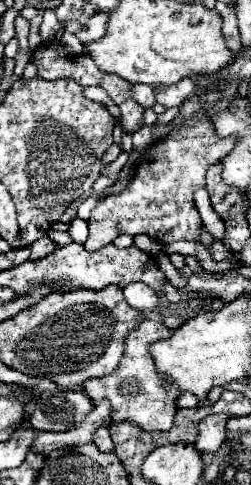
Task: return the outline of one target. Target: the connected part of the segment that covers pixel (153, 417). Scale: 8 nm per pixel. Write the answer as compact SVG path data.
M145 319L145 321L141 321L141 325L137 327L137 329L133 329L133 333L129 333L129 337L125 339L125 353L123 353L123 359L121 359L121 365L111 373L111 375L107 375L107 377L95 377L95 379L89 379L89 381L85 381L83 383L83 393L93 401L93 405L99 405L103 399L107 399L109 403L111 403L111 421L107 423L107 425L111 425L111 423L121 423L121 421L131 421L131 423L135 423L137 427L141 427L141 429L145 429L145 431L167 431L169 427L171 427L171 423L173 423L173 415L175 415L175 411L177 411L177 407L175 407L175 401L177 401L177 389L175 387L171 387L171 385L161 385L161 377L157 375L157 369L155 369L155 363L153 363L153 357L151 357L151 353L149 353L149 345L153 343L153 341L159 341L159 339L163 339L163 337L169 337L171 335L171 329L167 329L161 321L151 321L151 319Z

